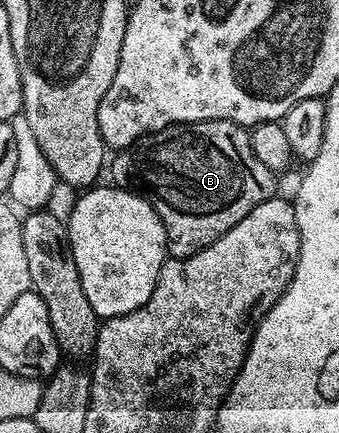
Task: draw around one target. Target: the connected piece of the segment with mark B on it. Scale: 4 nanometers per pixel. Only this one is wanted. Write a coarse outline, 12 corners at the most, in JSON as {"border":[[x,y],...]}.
{"border":[[170,124],[112,157],[170,257],[274,195],[249,132]]}

